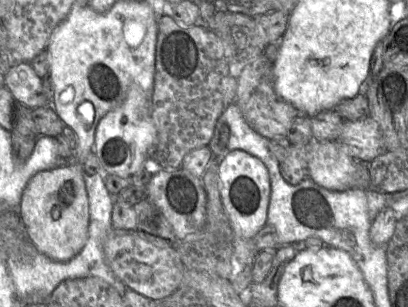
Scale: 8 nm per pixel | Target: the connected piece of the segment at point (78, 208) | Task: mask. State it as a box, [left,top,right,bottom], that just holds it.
[17,165,89,261]

